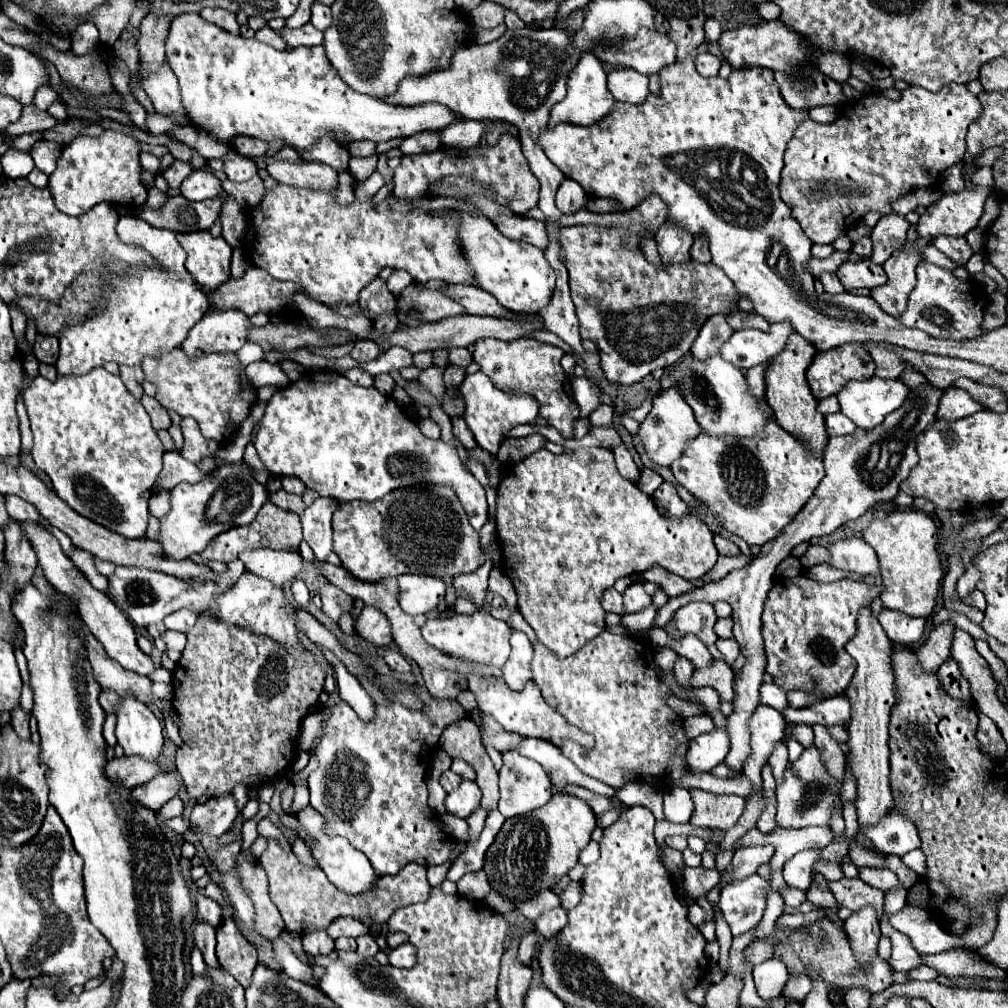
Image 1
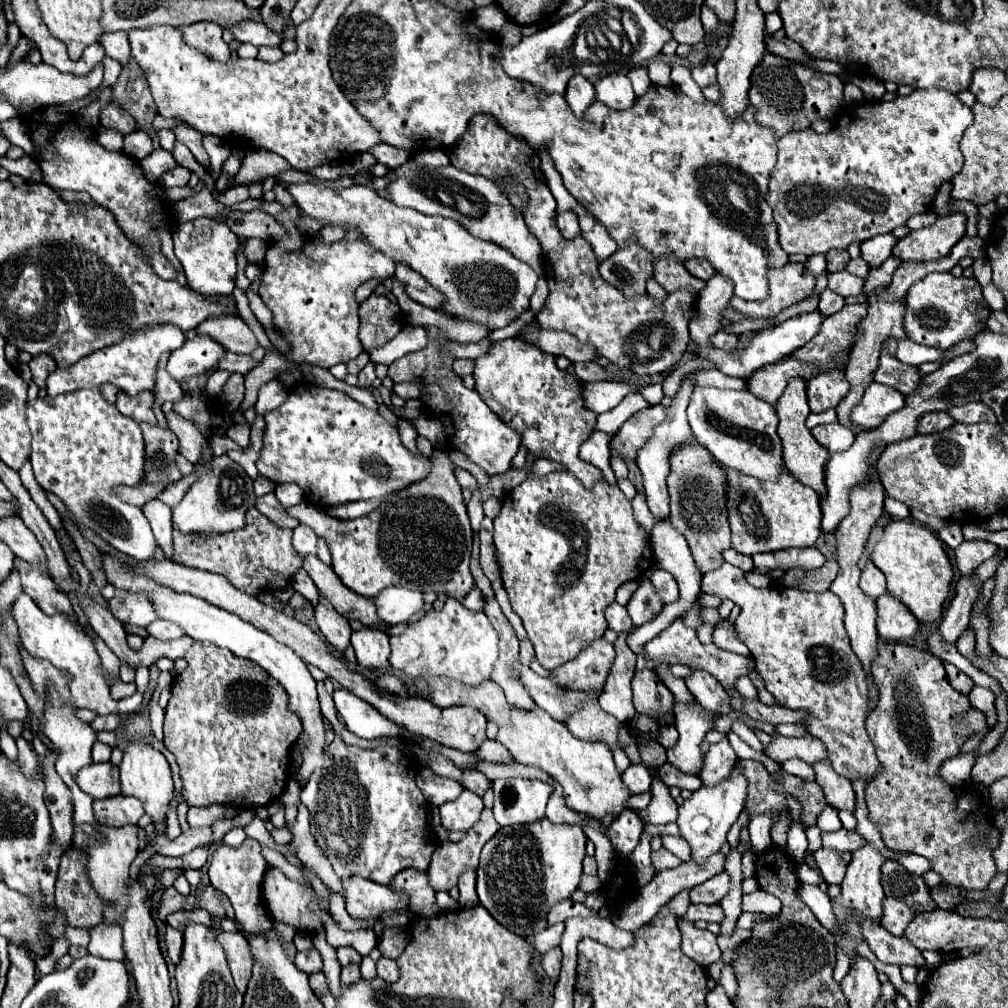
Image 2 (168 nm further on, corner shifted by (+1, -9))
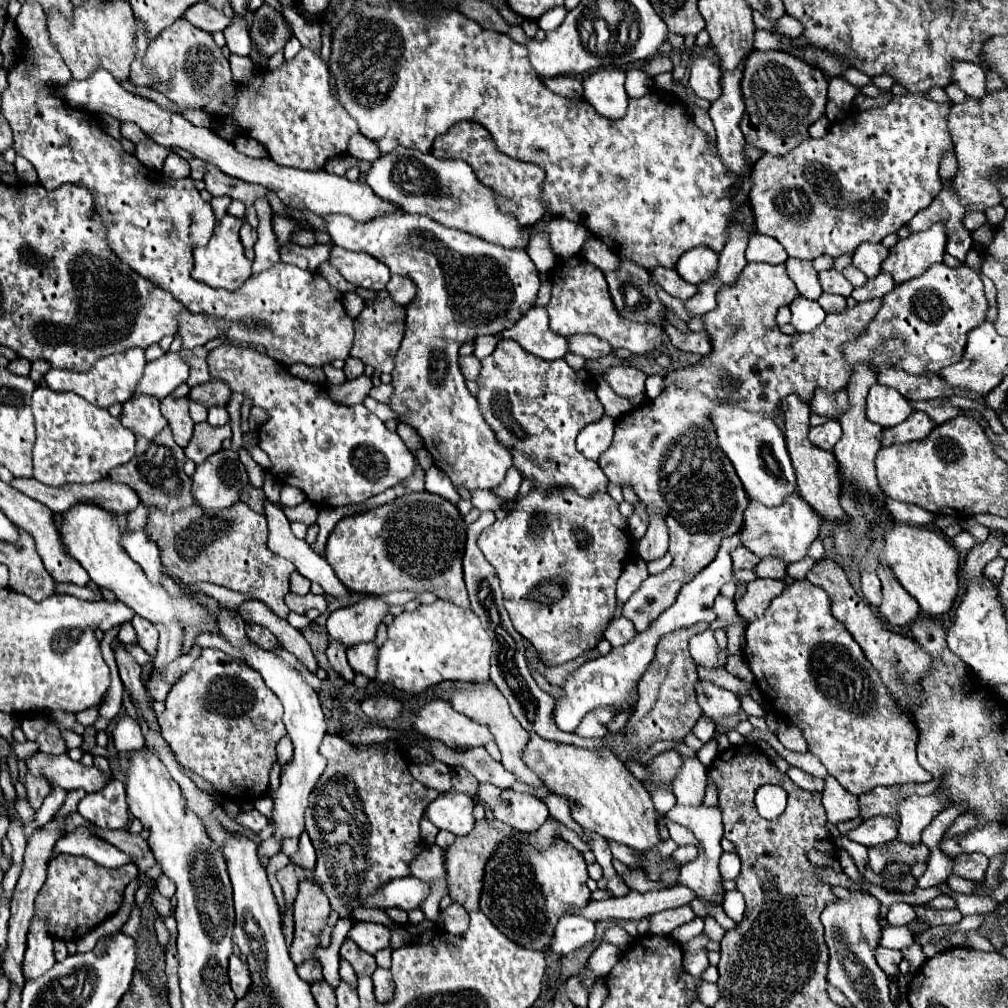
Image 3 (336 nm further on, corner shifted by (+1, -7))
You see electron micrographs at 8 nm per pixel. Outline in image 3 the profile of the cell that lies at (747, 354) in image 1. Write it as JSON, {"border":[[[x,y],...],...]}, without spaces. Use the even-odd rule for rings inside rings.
{"border":[[[798,296],[798,298],[790,304],[790,310],[792,310],[792,320],[790,320],[790,324],[796,328],[798,334],[814,330],[814,328],[826,318],[826,312],[822,310],[822,306],[820,306],[818,302],[806,300],[806,298],[802,298],[802,296]]]}

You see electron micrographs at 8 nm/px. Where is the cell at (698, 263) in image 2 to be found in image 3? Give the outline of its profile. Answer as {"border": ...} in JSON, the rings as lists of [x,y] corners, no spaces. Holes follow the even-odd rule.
{"border":[[[698,246],[678,260],[676,270],[686,282],[700,284],[712,278],[716,266],[718,266],[718,254],[706,246]]]}

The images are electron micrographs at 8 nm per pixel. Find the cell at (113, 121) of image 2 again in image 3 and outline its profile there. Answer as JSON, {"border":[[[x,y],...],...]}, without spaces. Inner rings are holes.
{"border":[[[122,122],[120,130],[122,130],[122,136],[128,138],[128,140],[132,140],[134,144],[142,140],[142,130],[134,122]]]}

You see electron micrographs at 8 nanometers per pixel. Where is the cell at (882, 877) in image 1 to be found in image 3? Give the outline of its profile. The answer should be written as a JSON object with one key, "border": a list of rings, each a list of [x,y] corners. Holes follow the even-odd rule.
{"border":[[[896,902],[890,906],[888,910],[888,916],[886,920],[892,924],[892,926],[906,926],[908,922],[912,922],[916,918],[916,912],[914,912],[914,906],[912,904],[906,904],[906,902]]]}

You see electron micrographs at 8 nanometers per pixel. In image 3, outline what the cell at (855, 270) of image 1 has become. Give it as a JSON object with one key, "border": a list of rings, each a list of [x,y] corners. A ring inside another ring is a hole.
{"border":[[[834,268],[826,270],[826,272],[820,272],[818,280],[822,284],[822,290],[828,292],[828,294],[840,294],[840,296],[848,298],[852,294],[852,290],[854,290],[854,286],[844,278],[844,274],[834,270]]]}

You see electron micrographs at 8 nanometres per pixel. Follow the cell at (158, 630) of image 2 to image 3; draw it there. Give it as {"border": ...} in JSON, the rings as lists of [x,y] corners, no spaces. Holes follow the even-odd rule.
{"border":[[[134,616],[132,618],[132,626],[138,634],[138,646],[142,646],[148,654],[156,654],[156,646],[158,646],[158,630],[152,622],[140,618],[140,616]]]}

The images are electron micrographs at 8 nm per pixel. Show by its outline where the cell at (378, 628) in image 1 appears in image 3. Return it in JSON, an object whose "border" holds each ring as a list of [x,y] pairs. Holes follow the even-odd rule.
{"border":[[[374,642],[350,646],[348,648],[348,662],[356,672],[364,674],[366,678],[374,678],[376,666],[378,666],[378,646]]]}

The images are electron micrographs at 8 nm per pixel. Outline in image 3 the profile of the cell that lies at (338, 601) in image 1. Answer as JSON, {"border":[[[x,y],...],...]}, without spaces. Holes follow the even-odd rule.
{"border":[[[330,642],[328,644],[328,650],[326,650],[326,656],[328,656],[330,664],[336,668],[336,672],[344,680],[348,680],[348,682],[354,680],[354,672],[352,672],[352,668],[348,664],[348,658],[346,658],[346,646],[342,646],[338,642]]]}

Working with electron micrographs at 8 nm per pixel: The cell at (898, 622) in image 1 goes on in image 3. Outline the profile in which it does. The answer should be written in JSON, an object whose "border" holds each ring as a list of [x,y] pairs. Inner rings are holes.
{"border":[[[878,566],[878,576],[882,582],[882,604],[878,606],[878,614],[890,626],[906,626],[912,624],[918,614],[918,602],[896,582],[890,570]]]}

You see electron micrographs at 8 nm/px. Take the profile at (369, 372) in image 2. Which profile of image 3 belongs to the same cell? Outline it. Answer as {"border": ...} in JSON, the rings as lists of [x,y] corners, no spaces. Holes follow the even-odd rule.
{"border":[[[358,376],[344,384],[328,386],[328,394],[340,404],[358,404],[368,396],[370,390],[372,390],[372,382],[368,376]]]}

